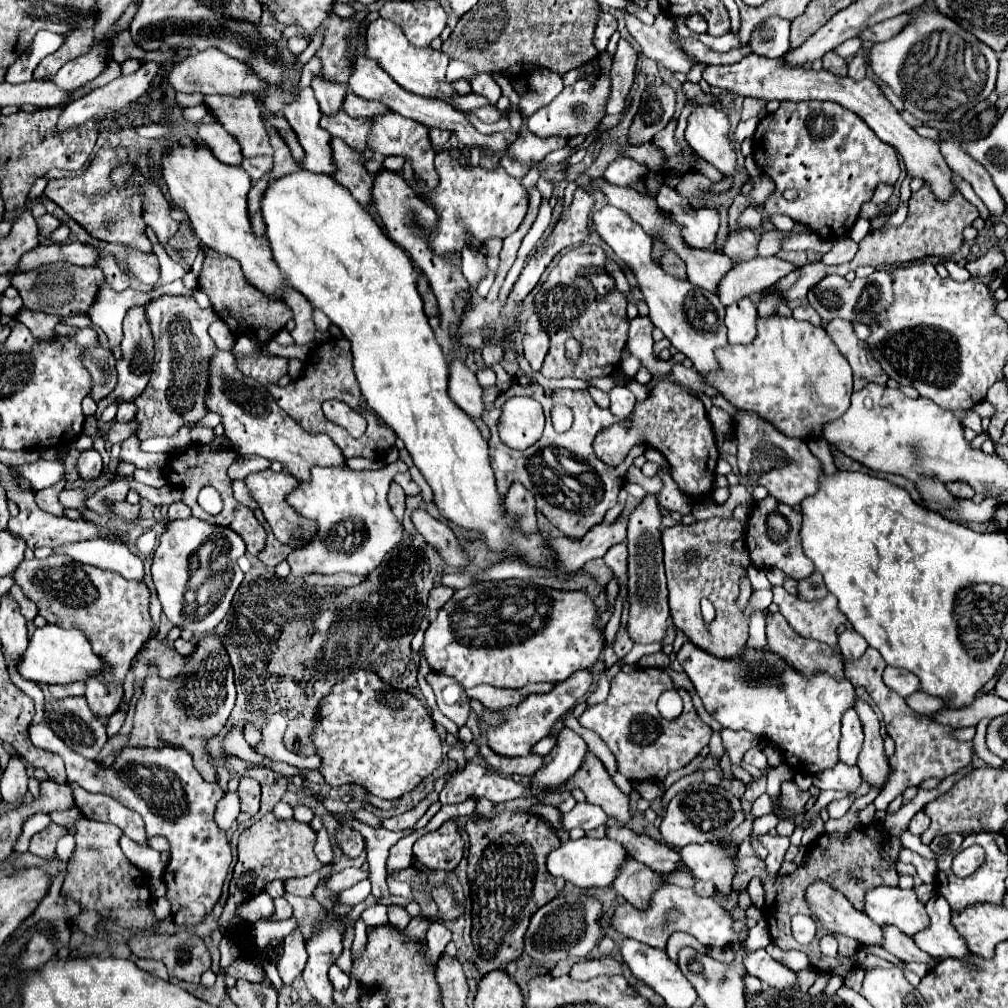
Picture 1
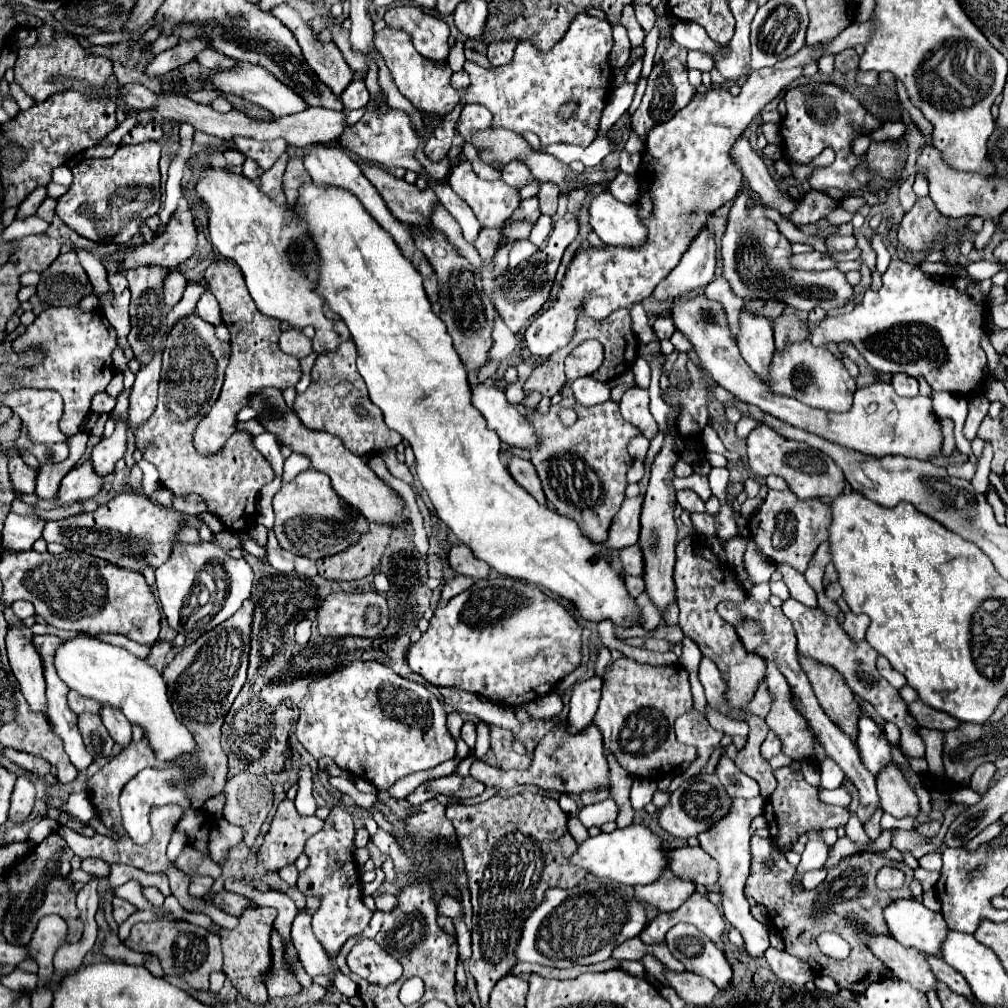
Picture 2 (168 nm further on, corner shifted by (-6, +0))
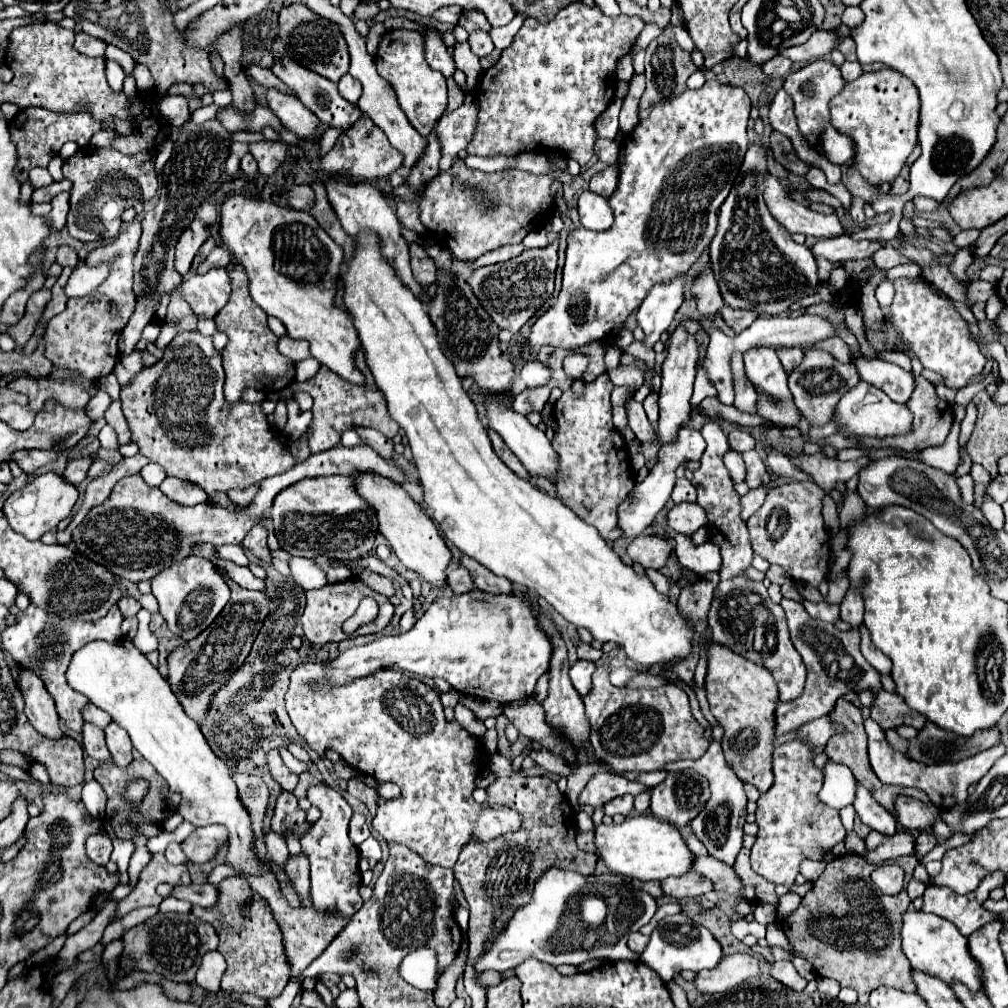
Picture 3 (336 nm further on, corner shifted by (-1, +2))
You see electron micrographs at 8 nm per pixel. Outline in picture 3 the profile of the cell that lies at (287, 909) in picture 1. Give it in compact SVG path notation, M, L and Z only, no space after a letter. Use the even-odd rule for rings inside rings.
M230 877L218 885L220 889L220 899L214 907L202 909L202 907L192 907L192 913L214 925L220 945L218 951L226 959L228 967L222 977L222 989L230 993L250 993L256 995L264 1001L270 1001L278 997L284 987L290 981L290 967L284 957L284 947L282 941L252 941L252 933L256 937L268 939L268 907L260 897L252 897L252 889L244 877ZM252 899L254 899L254 909L252 909Z

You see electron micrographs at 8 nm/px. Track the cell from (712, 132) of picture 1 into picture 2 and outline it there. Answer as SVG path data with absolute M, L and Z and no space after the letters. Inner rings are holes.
M741 137L739 143L735 143L735 151L731 155L735 155L735 163L739 163L743 175L745 175L745 181L751 185L751 189L755 193L759 193L759 197L763 199L763 203L767 207L779 211L783 217L793 215L793 211L797 209L797 203L787 193L779 191L779 185L771 177L765 161L749 145L749 141L745 137Z

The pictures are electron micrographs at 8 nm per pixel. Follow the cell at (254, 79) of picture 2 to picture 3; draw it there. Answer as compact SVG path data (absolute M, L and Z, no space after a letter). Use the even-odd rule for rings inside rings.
M266 89L266 101L268 107L278 115L278 119L284 123L284 127L298 137L312 137L314 129L318 127L318 117L310 113L294 95L282 93L278 89Z

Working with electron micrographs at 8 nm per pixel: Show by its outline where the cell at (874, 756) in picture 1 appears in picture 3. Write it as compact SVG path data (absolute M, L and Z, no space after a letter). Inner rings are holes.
M898 795L898 801L894 805L898 823L904 829L926 829L934 823L934 819L940 817L938 807L928 807L922 801L906 795Z

